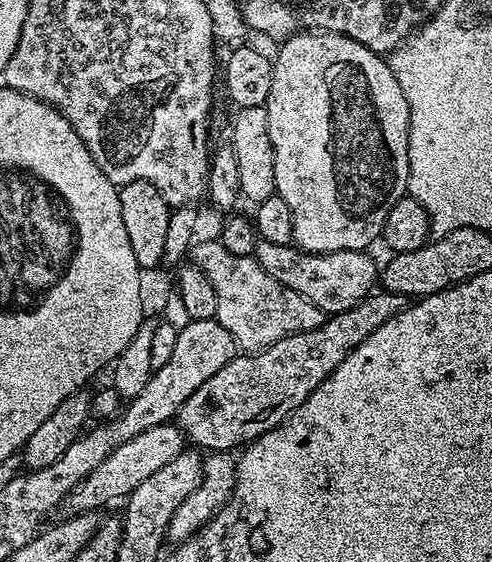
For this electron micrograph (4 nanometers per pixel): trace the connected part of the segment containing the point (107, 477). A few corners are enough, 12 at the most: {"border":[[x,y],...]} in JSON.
{"border":[[177,425],[116,447],[60,503],[66,516],[129,498],[176,460]]}

